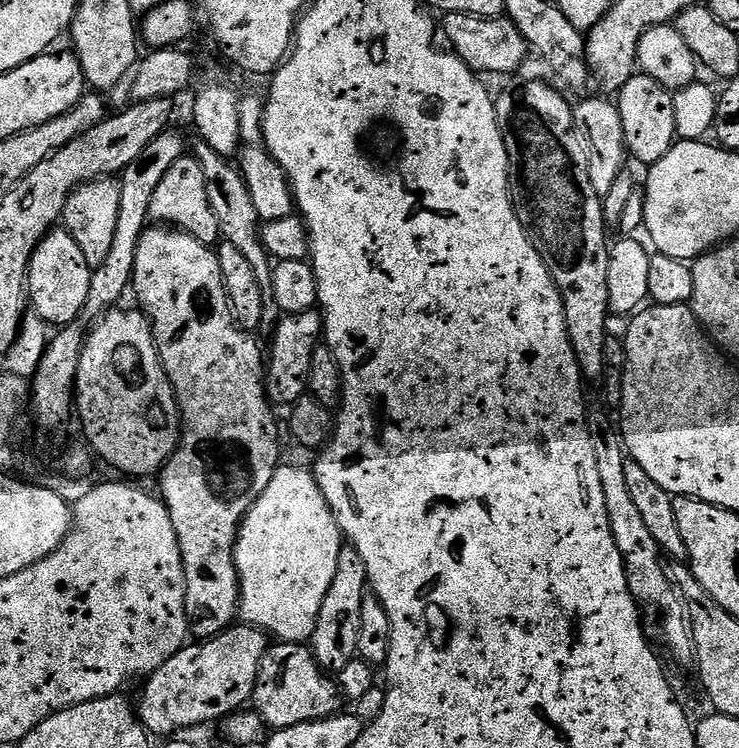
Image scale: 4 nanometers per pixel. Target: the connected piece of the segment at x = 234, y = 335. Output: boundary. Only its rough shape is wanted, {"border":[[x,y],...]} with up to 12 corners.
{"border":[[145,228],[132,288],[180,405],[160,469],[190,632],[240,606],[281,467],[266,356],[219,255]]}

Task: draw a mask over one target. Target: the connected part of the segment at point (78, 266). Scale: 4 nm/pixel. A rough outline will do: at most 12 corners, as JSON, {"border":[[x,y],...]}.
{"border":[[67,230],[28,263],[30,308],[49,326],[80,317],[92,268]]}

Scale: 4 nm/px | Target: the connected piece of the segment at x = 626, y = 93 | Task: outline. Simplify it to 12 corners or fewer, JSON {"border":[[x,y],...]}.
{"border":[[633,74],[614,103],[627,155],[643,166],[677,143],[674,95]]}

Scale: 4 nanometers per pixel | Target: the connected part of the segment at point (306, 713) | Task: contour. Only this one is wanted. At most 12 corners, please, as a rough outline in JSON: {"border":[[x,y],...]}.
{"border":[[307,643],[269,645],[251,703],[269,729],[341,711]]}

